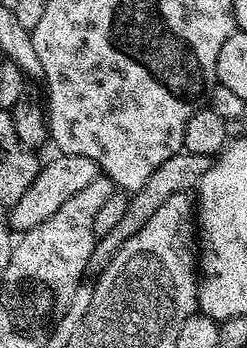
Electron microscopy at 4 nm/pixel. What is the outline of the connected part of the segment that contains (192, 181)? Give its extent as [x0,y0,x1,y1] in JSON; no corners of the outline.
[88,150,213,274]

